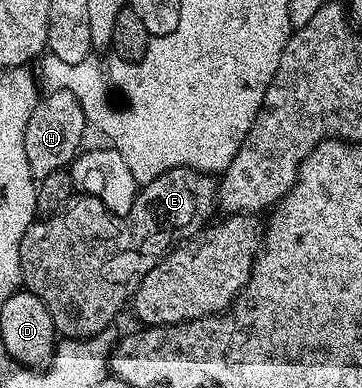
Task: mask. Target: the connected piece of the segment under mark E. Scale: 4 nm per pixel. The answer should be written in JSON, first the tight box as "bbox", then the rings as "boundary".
{"bbox":[20,167,218,340],"boundary":[[[177,167],[176,169],[168,169],[164,173],[160,173],[160,177],[156,177],[151,183],[145,184],[139,190],[138,195],[134,199],[132,209],[126,215],[112,215],[106,210],[106,206],[99,199],[91,195],[82,195],[75,198],[70,206],[64,208],[58,215],[47,215],[45,217],[35,218],[33,223],[28,225],[28,229],[24,233],[24,237],[20,241],[20,269],[22,270],[22,287],[27,291],[31,291],[36,297],[40,297],[40,301],[44,301],[44,309],[48,309],[48,317],[52,317],[52,325],[55,332],[63,340],[67,339],[90,339],[94,335],[99,335],[104,329],[108,329],[115,322],[113,319],[122,311],[122,306],[129,304],[133,300],[136,289],[140,285],[140,281],[144,281],[144,277],[152,269],[156,269],[163,258],[177,246],[185,244],[187,241],[193,240],[211,222],[210,214],[216,211],[216,200],[218,198],[218,183],[215,176],[207,175],[205,171],[193,171],[191,167]]]}

